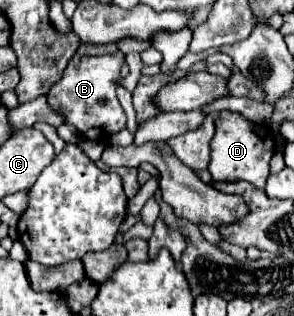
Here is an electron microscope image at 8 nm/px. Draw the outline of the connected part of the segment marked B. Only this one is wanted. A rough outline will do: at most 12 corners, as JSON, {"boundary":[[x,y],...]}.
{"boundary":[[121,52],[75,54],[51,106],[83,136],[111,136]]}

